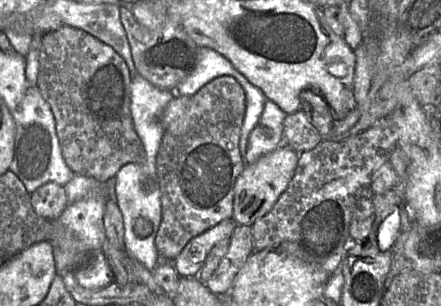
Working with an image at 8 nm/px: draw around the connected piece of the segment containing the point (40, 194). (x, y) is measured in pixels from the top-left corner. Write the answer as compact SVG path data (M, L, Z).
M48 182L31 194L31 203L35 212L49 221L56 220L68 206L63 186Z

